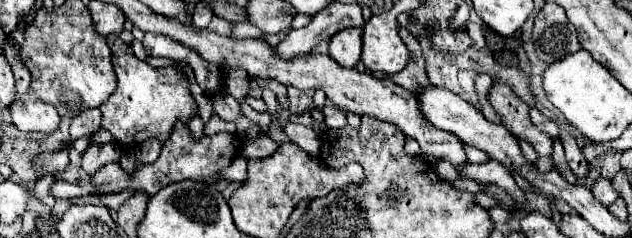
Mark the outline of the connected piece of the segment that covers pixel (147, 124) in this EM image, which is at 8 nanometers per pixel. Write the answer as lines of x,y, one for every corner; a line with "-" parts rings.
117,38
115,46
111,48
111,62
119,78
119,86
99,110
103,112
101,126
113,134
115,142
119,142
121,146
133,146
153,136
165,142
177,120
191,120
197,104
189,94
189,80
179,76
181,68
151,68
147,62
139,60
133,54
131,46
121,38

